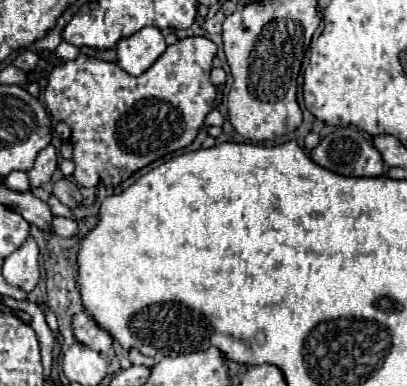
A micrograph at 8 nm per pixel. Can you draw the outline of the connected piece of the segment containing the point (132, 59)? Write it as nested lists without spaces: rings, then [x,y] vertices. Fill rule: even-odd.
[[[142,28],[116,44],[118,66],[130,76],[144,74],[166,50],[164,36],[158,28]]]

